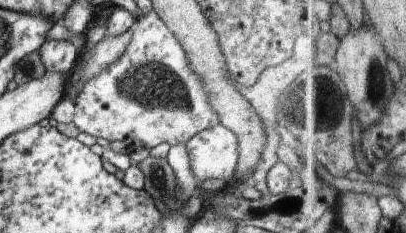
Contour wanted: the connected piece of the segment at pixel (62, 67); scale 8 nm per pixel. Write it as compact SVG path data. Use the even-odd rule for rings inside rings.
M46 41L38 50L41 64L47 72L68 74L79 59L79 53L71 42Z

